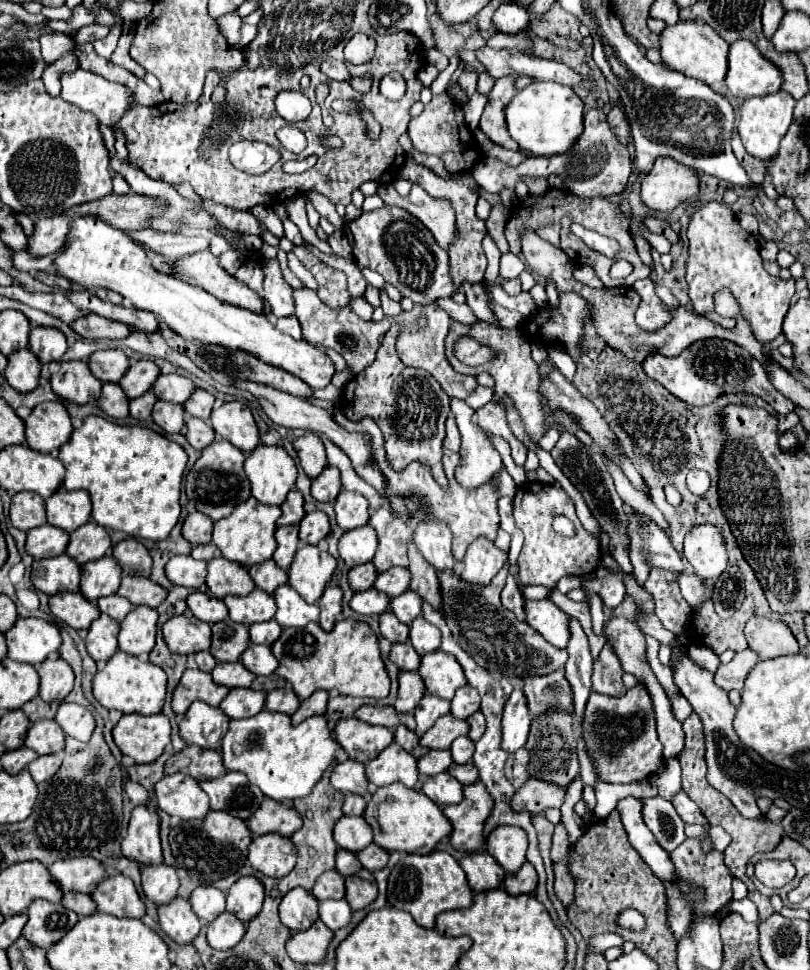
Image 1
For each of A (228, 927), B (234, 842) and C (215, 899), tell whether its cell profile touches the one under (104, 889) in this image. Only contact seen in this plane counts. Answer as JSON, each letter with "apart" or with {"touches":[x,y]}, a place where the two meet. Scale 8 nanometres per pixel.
{"A":"apart","B":"apart","C":"apart"}

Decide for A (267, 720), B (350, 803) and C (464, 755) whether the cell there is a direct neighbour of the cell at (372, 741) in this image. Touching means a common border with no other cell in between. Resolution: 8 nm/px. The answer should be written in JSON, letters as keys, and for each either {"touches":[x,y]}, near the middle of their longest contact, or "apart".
{"A":{"touches":[336,740]},"B":"apart","C":"apart"}

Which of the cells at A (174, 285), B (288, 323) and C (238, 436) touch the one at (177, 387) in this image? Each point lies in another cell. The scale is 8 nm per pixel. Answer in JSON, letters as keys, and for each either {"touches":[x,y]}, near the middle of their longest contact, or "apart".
{"A":"apart","B":"apart","C":"apart"}

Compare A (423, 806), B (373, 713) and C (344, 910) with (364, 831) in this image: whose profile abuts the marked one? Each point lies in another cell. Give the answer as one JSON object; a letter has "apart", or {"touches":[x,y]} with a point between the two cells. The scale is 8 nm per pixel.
{"A":{"touches":[369,827]},"B":"apart","C":"apart"}

